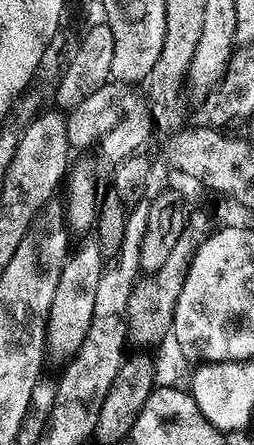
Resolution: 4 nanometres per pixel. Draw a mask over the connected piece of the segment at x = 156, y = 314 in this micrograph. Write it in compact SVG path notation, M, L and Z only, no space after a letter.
M198 210L191 211L184 234L180 234L180 239L172 249L168 262L164 262L160 270L143 275L134 285L126 311L126 335L131 345L158 344L165 336L167 339L171 335L176 302L180 298L180 290L184 290L184 278L188 278L188 270L192 266L192 258L196 258L196 250L200 250L200 246L211 231L209 214Z

